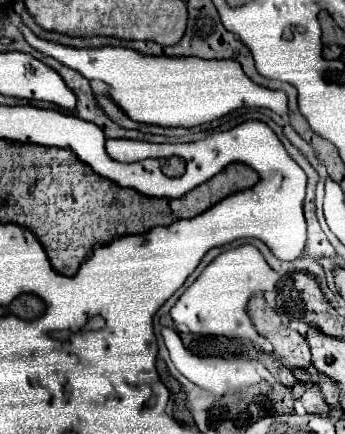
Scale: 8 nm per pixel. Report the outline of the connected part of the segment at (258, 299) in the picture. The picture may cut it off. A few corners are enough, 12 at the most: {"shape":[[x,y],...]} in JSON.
{"shape":[[262,294],[248,302],[256,330],[270,338],[280,362],[308,370],[311,353],[292,330],[266,304]]}

